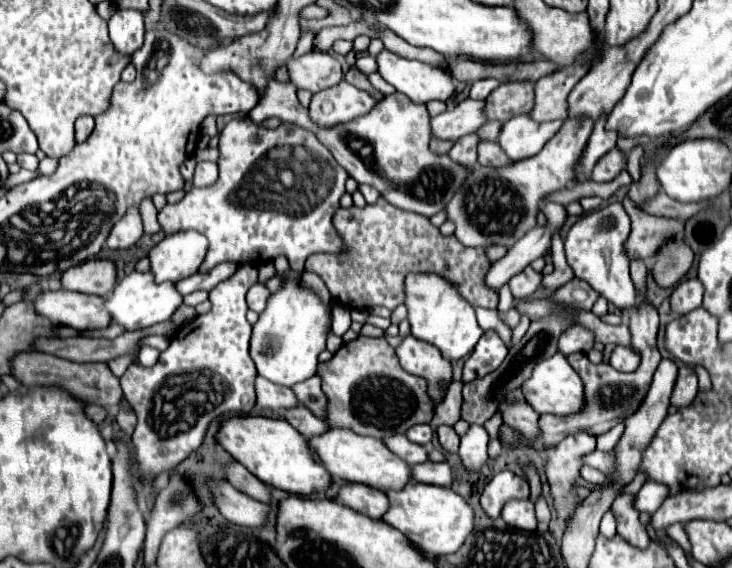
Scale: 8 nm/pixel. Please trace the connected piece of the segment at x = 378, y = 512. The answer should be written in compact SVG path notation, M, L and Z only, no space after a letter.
M346 484L338 496L346 506L360 514L368 514L374 520L382 520L382 516L390 510L390 500L384 492L376 488L368 488L364 484Z

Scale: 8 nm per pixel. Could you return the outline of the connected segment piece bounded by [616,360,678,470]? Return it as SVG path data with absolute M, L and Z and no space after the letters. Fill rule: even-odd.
M662 360L654 374L654 382L652 382L648 394L644 396L640 408L626 418L626 430L616 446L616 448L620 448L620 468L628 470L628 468L636 468L636 464L640 464L640 452L636 452L636 448L640 448L640 444L648 444L648 440L652 440L652 436L656 434L660 420L664 420L666 410L668 410L668 396L672 392L672 384L676 382L676 372L678 372L678 366L672 360Z

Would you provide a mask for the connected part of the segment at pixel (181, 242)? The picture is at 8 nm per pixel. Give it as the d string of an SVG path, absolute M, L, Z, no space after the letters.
M176 232L158 242L148 258L154 282L178 282L198 272L204 260L208 240L198 232Z

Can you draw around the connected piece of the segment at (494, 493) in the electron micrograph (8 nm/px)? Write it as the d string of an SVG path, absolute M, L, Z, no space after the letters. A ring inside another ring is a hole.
M504 470L504 472L498 472L484 486L484 492L480 496L480 504L482 504L482 508L488 516L498 518L506 500L510 500L510 498L528 498L528 494L530 494L528 480L516 476L514 472Z

